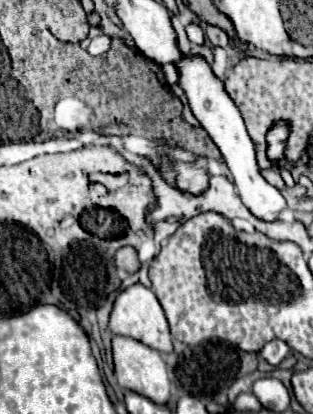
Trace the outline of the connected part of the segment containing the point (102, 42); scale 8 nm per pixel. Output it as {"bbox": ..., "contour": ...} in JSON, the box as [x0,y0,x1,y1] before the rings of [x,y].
{"bbox":[88,34,110,56],"contour":[[[102,34],[102,36],[92,38],[88,52],[90,52],[92,56],[100,56],[100,54],[104,54],[108,48],[110,48],[110,36],[104,36],[104,34]]]}

